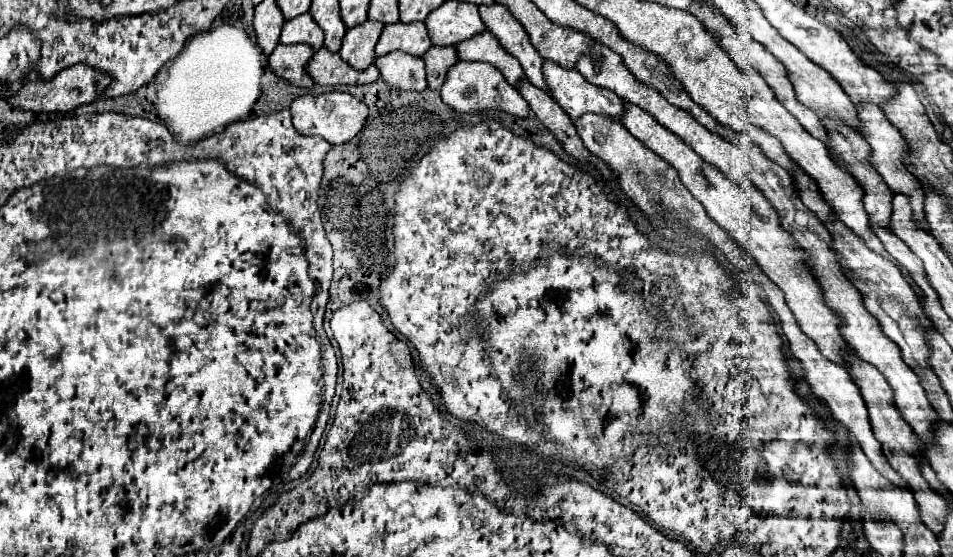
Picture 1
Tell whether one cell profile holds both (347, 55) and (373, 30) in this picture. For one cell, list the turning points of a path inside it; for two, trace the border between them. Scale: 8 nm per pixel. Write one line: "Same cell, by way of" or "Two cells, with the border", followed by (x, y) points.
Same cell, by way of (358, 29)

